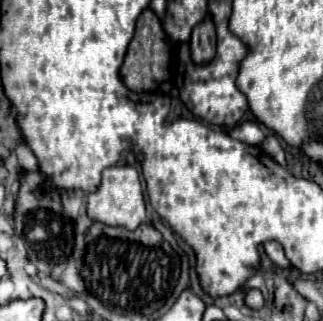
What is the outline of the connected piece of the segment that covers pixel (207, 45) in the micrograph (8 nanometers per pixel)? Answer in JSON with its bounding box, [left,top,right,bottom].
[190,16,216,64]

